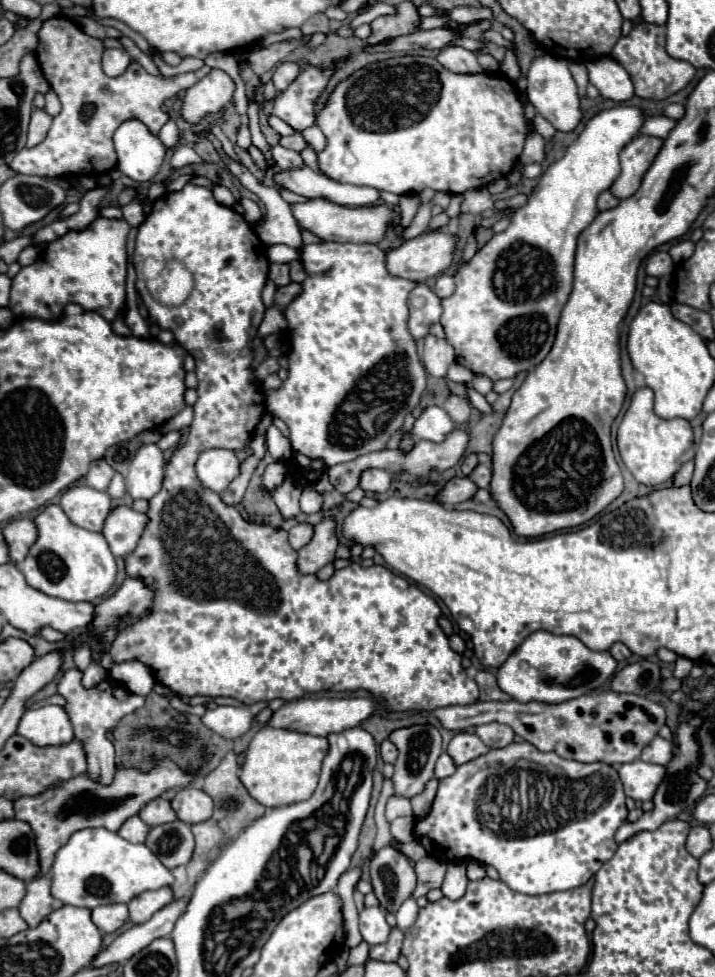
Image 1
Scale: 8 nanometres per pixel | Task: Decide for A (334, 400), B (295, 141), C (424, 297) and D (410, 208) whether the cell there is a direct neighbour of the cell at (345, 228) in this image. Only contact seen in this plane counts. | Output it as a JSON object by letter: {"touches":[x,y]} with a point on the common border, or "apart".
{"A":{"touches":[349,242]},"B":"apart","C":"apart","D":{"touches":[399,218]}}

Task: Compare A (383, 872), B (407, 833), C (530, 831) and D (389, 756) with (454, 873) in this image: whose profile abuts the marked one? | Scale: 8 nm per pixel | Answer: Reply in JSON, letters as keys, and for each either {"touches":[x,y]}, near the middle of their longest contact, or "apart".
{"A":"apart","B":"apart","C":{"touches":[457,858]},"D":"apart"}

